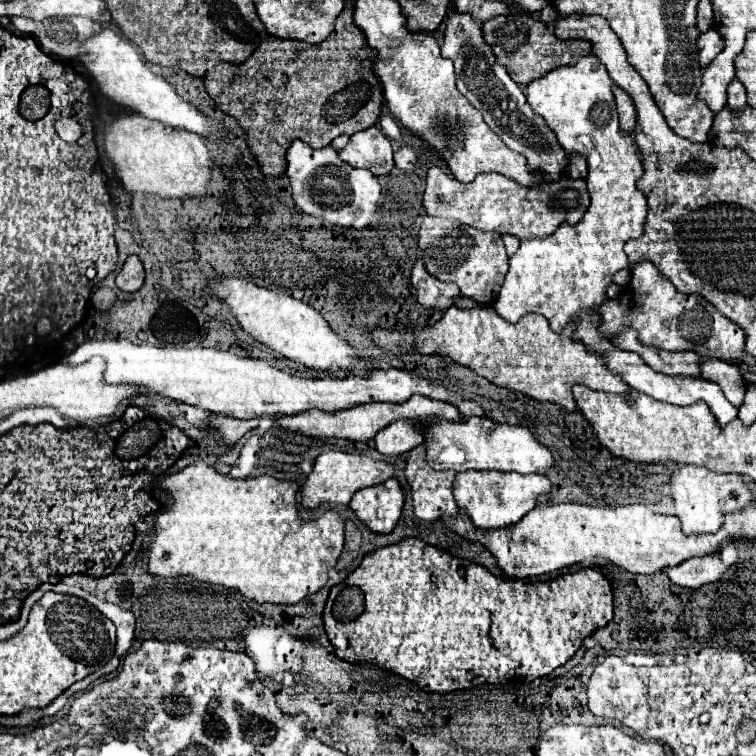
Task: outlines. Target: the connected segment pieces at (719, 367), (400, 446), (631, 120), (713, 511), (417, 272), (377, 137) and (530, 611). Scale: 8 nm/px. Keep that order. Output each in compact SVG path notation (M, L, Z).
M700 358L700 374L702 378L710 378L712 382L716 380L716 384L720 384L722 392L732 402L732 406L736 408L742 406L746 384L744 384L744 378L740 376L740 370L734 364L728 364L722 360Z
M396 420L374 436L380 454L404 454L424 442L424 434L410 420Z
M614 86L614 96L616 96L616 106L620 114L620 128L626 132L632 132L636 126L636 108L632 98L618 86Z
M678 464L670 476L670 492L676 508L676 516L682 522L684 534L702 534L702 532L716 532L722 522L724 514L738 510L752 500L752 492L748 480L740 474L716 474L708 468L686 466Z
M416 244L416 262L412 268L412 284L416 288L416 296L418 302L426 308L438 308L438 310L448 310L452 306L452 298L460 294L460 290L456 288L456 284L448 284L442 280L436 280L434 276L430 276L430 272L424 268L422 262L422 248Z
M378 126L352 134L346 148L340 150L338 156L354 168L370 170L374 176L388 174L394 166L390 140Z
M404 538L396 544L378 548L374 552L368 552L360 566L340 584L332 586L328 602L326 602L326 610L324 610L324 628L326 634L334 646L334 652L338 658L348 660L348 662L374 662L386 670L392 670L412 682L416 682L422 690L426 692L452 692L452 690L464 690L464 688L472 688L478 684L498 684L502 680L522 680L522 682L532 682L536 678L542 678L546 674L550 674L552 670L556 670L558 666L566 664L574 652L580 648L582 640L586 636L590 636L594 630L606 626L612 620L612 586L608 582L608 578L604 576L600 566L594 568L580 568L574 574L564 574L558 578L550 578L550 580L540 580L540 578L514 578L514 576L504 576L504 580L500 576L494 576L486 566L476 564L472 560L466 558L456 558L446 550L440 550L432 544L424 544L418 538Z

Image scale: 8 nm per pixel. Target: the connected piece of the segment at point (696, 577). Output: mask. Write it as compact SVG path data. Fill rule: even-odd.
M708 554L700 558L690 558L676 568L664 570L674 584L686 586L686 588L700 588L704 584L712 584L724 578L730 578L738 572L736 566L724 566L718 554Z

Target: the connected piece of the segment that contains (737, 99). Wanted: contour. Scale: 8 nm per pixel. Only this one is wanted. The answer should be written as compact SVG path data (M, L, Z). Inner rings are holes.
M732 80L732 84L728 86L728 108L732 112L740 112L740 110L748 108L746 88L738 80Z

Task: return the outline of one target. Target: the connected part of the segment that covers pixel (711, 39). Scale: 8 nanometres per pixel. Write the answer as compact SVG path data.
M716 30L700 34L696 44L698 44L698 58L700 58L700 66L702 68L706 68L724 48L724 40L718 36Z

